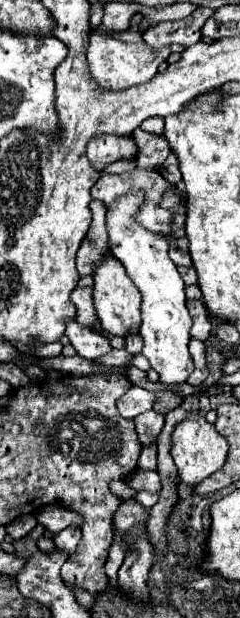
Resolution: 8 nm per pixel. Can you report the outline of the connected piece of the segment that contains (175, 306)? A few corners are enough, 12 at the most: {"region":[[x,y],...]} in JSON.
{"region":[[108,207],[112,255],[142,293],[142,355],[176,387],[194,371],[192,317],[168,239]]}

